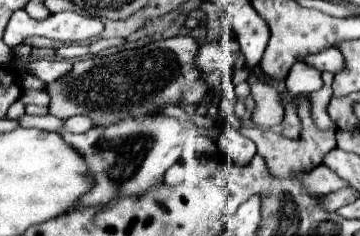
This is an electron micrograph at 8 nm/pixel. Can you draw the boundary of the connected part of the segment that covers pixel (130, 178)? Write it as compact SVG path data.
M50 113L44 117L22 115L18 121L24 127L60 133L68 145L72 145L84 155L90 167L90 173L96 179L96 185L76 203L76 209L88 207L88 205L102 205L122 195L140 195L148 191L154 183L160 183L164 179L166 169L178 161L184 147L184 133L186 133L184 125L176 117L168 117L162 113L128 117L110 127L92 127L86 133L64 131L64 121L58 117L52 117Z

